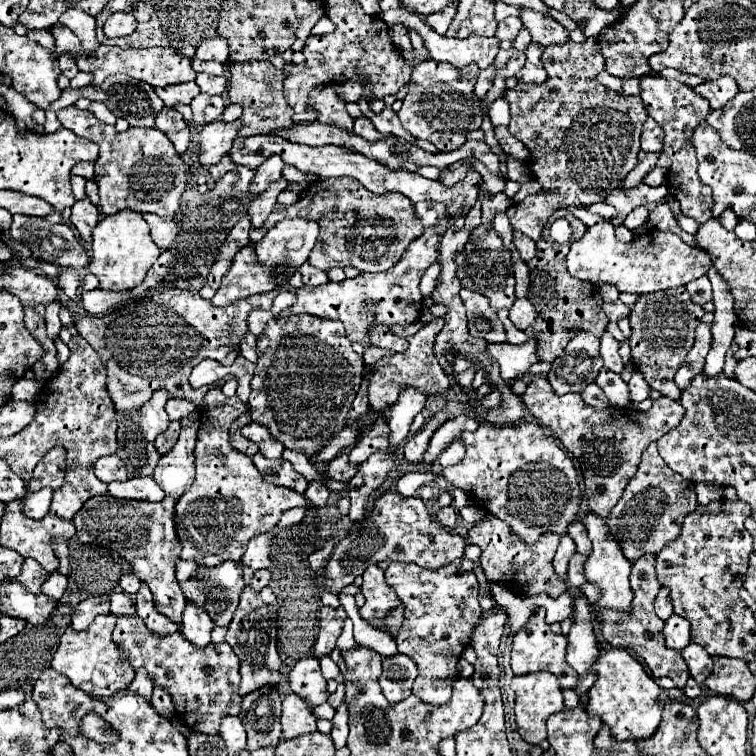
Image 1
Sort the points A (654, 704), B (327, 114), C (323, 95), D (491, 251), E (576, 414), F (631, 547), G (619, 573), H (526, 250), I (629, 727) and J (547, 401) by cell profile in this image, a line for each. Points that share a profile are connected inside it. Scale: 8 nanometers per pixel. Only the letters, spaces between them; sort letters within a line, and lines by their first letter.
A I
B C
D
E J
F
G
H

